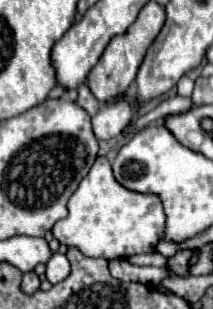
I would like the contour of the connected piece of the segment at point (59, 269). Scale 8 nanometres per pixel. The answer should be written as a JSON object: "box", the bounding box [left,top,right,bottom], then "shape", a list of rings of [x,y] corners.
{"box":[47,253,71,285],"shape":[[[55,253],[49,261],[47,261],[47,279],[55,285],[59,281],[63,281],[67,275],[71,273],[71,267],[69,267],[69,261],[63,253]]]}

